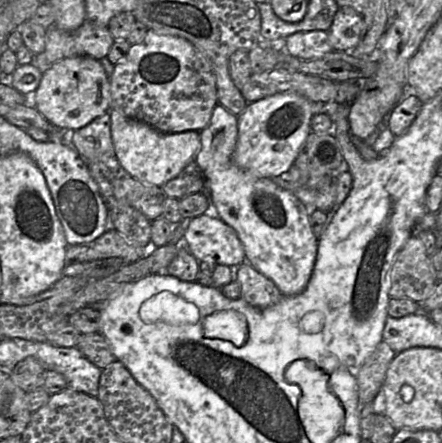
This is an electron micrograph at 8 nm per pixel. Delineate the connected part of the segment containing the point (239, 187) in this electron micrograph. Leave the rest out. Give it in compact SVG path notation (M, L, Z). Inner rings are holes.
M217 104L206 128L200 131L200 149L195 156L205 178L205 191L215 215L231 226L240 239L246 262L273 281L283 296L302 293L309 283L318 251L318 238L311 226L305 205L291 192L279 187L272 178L258 178L241 169L234 160L238 137L238 116Z

